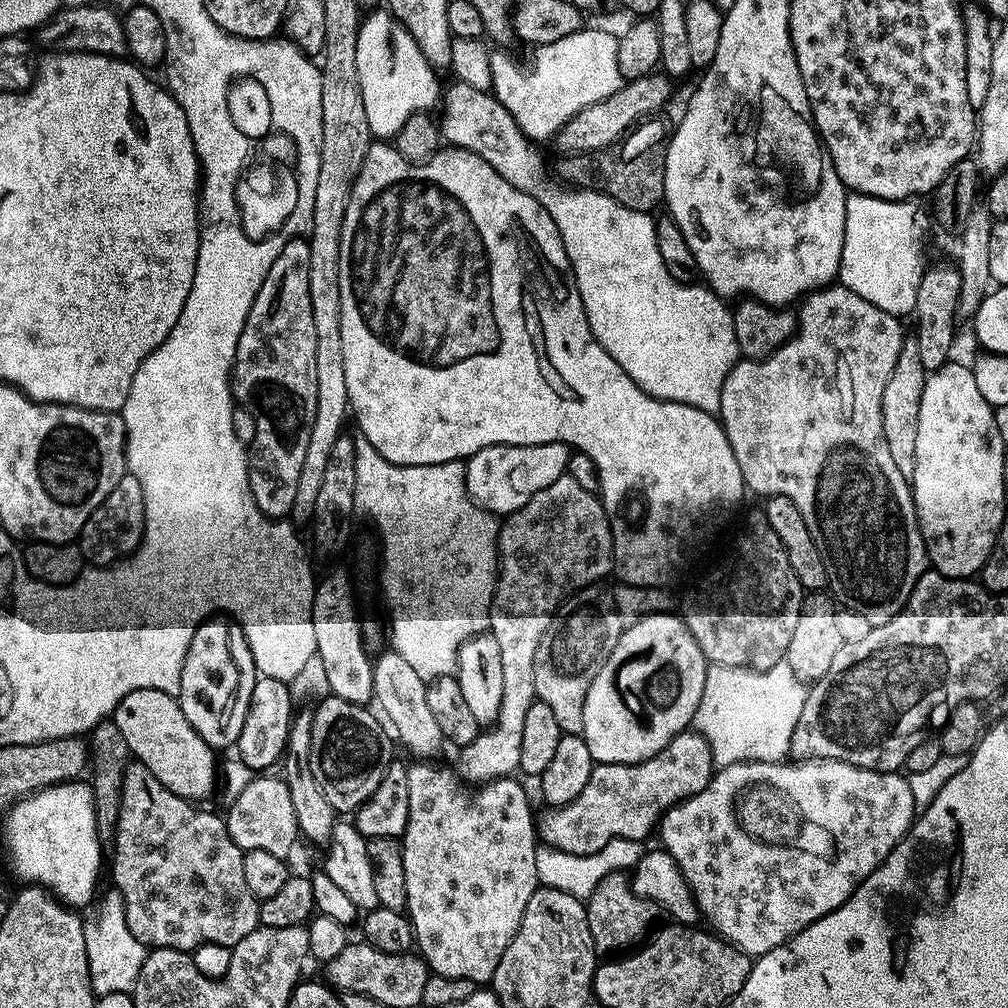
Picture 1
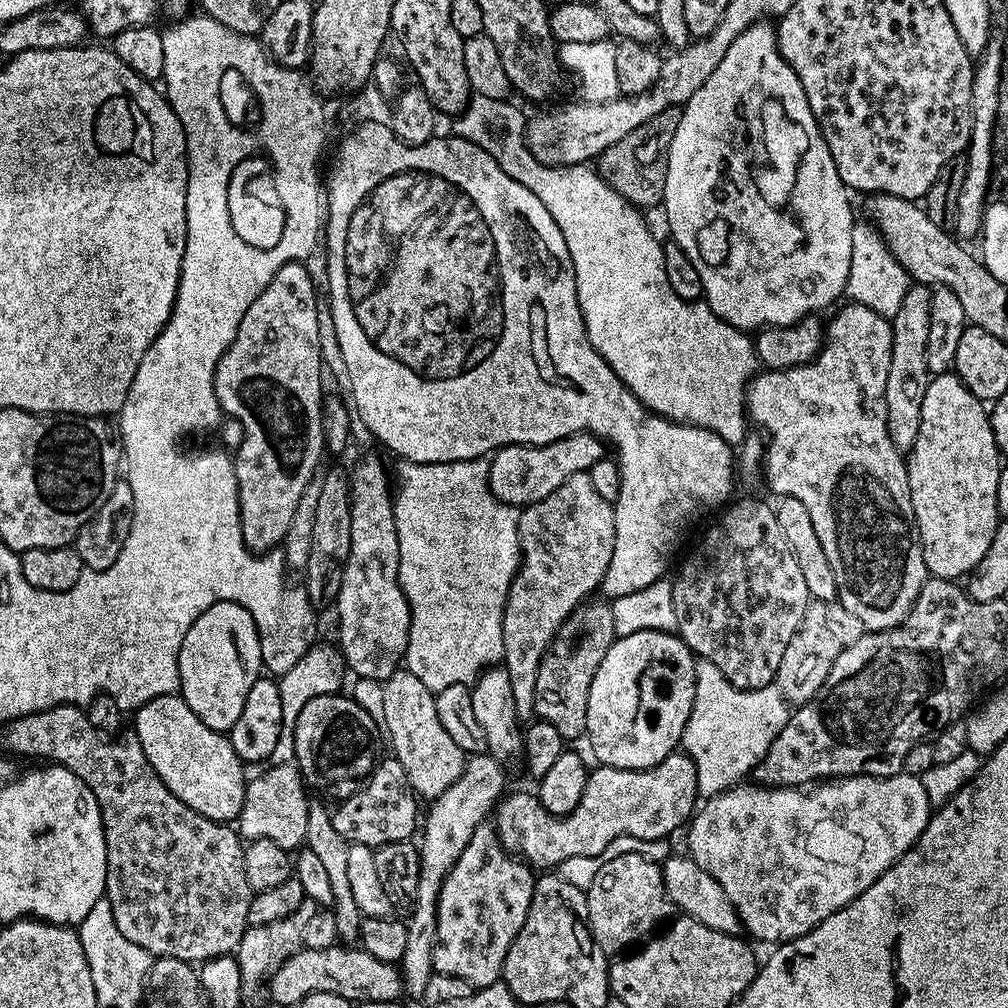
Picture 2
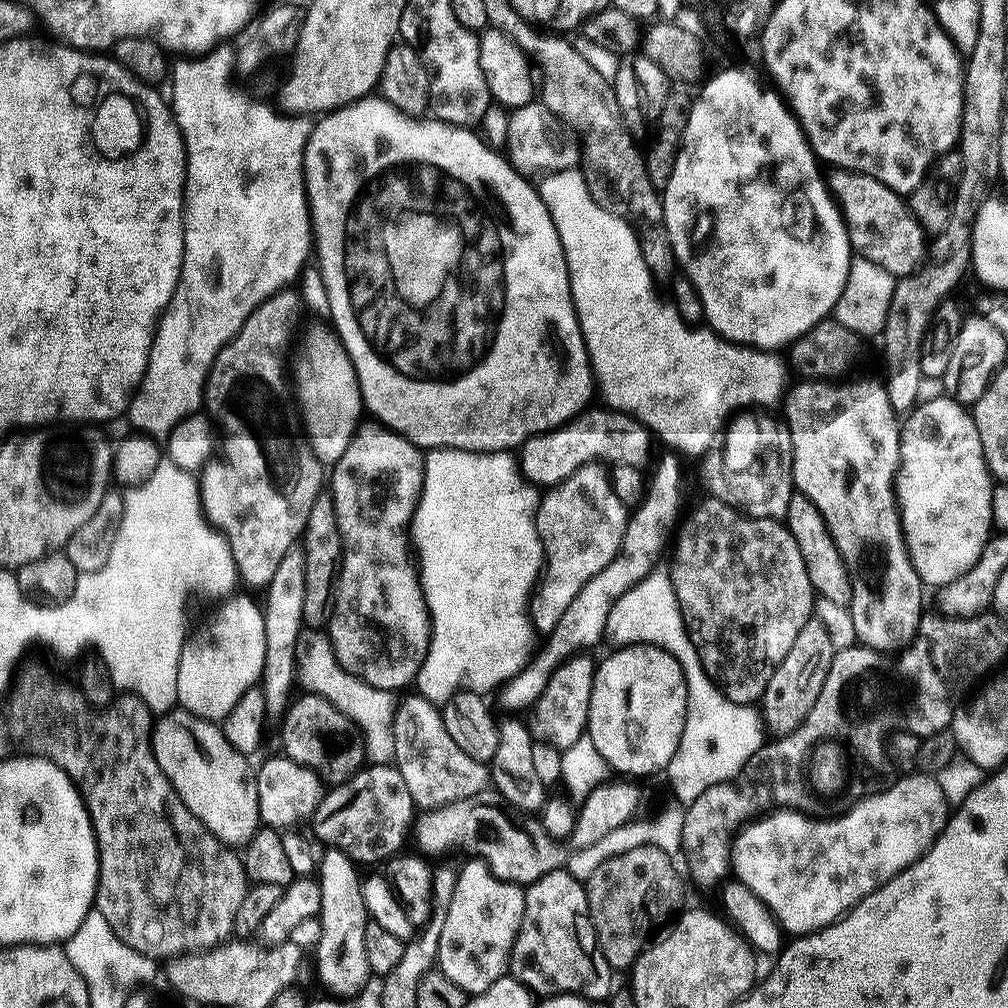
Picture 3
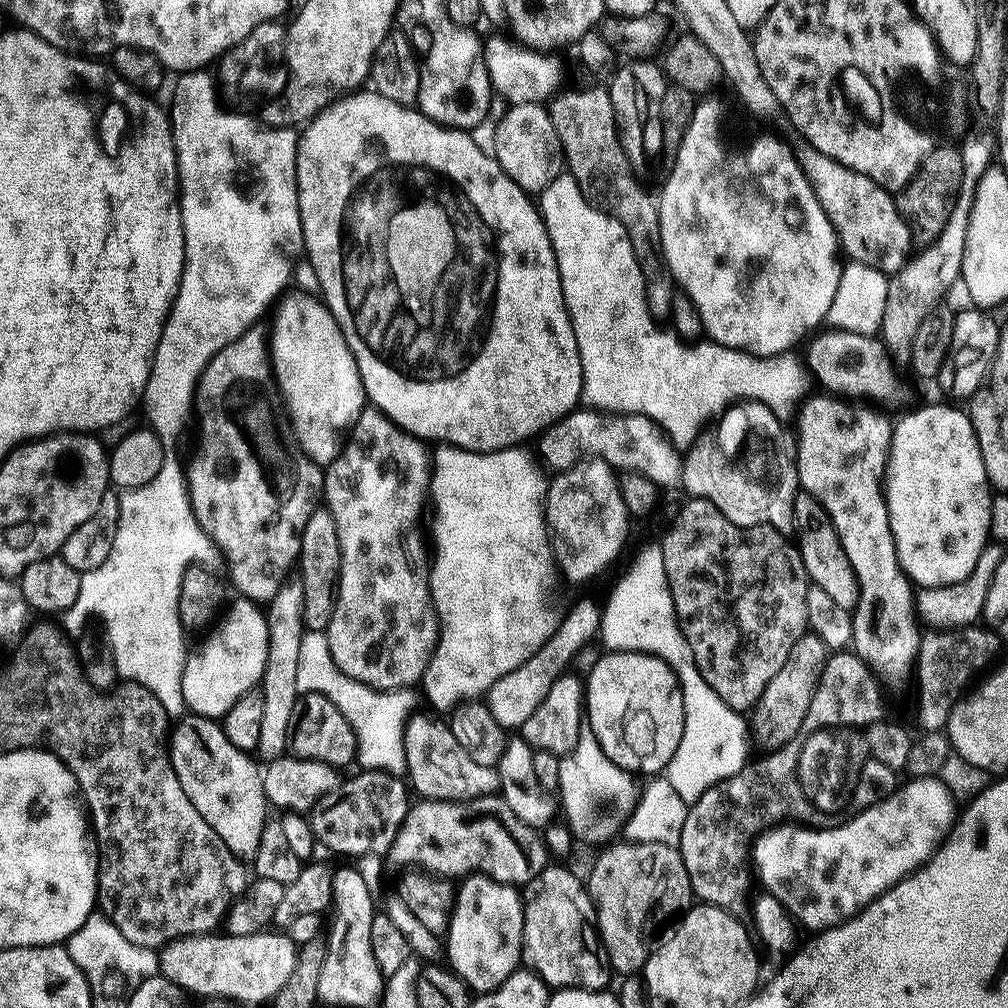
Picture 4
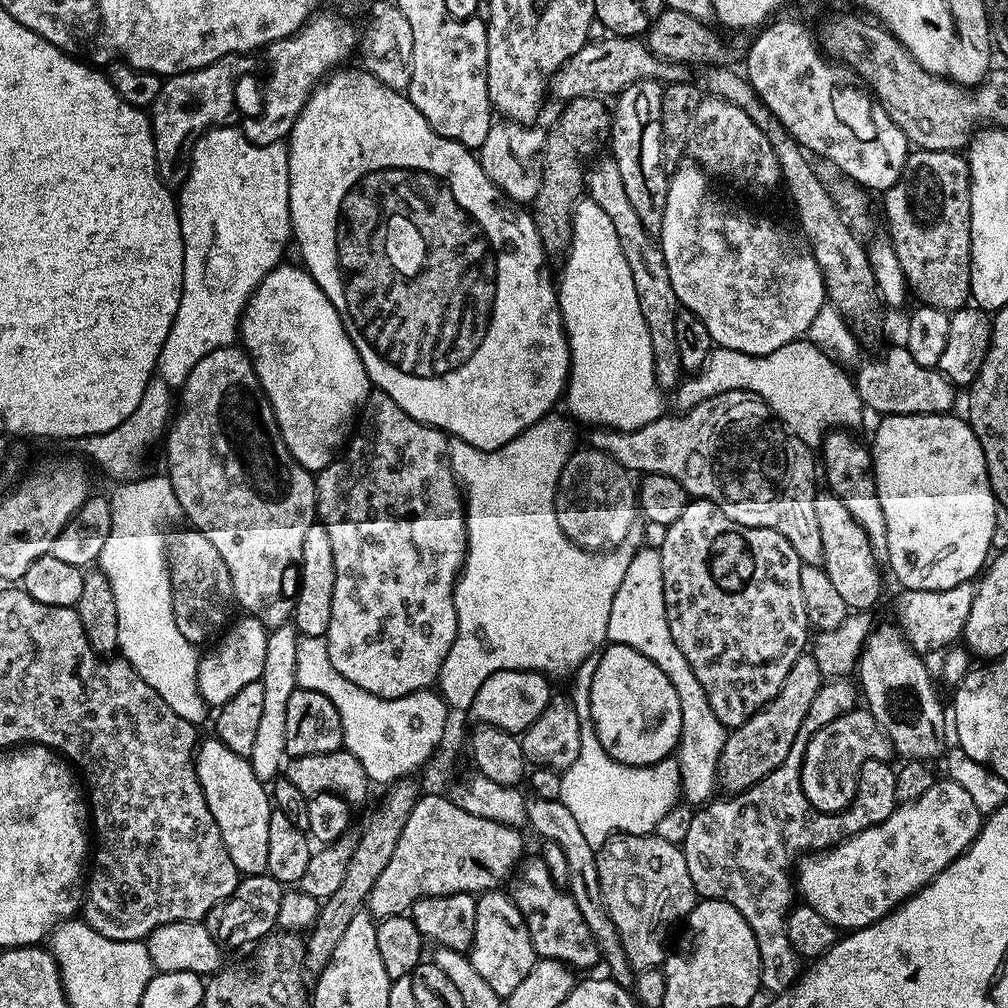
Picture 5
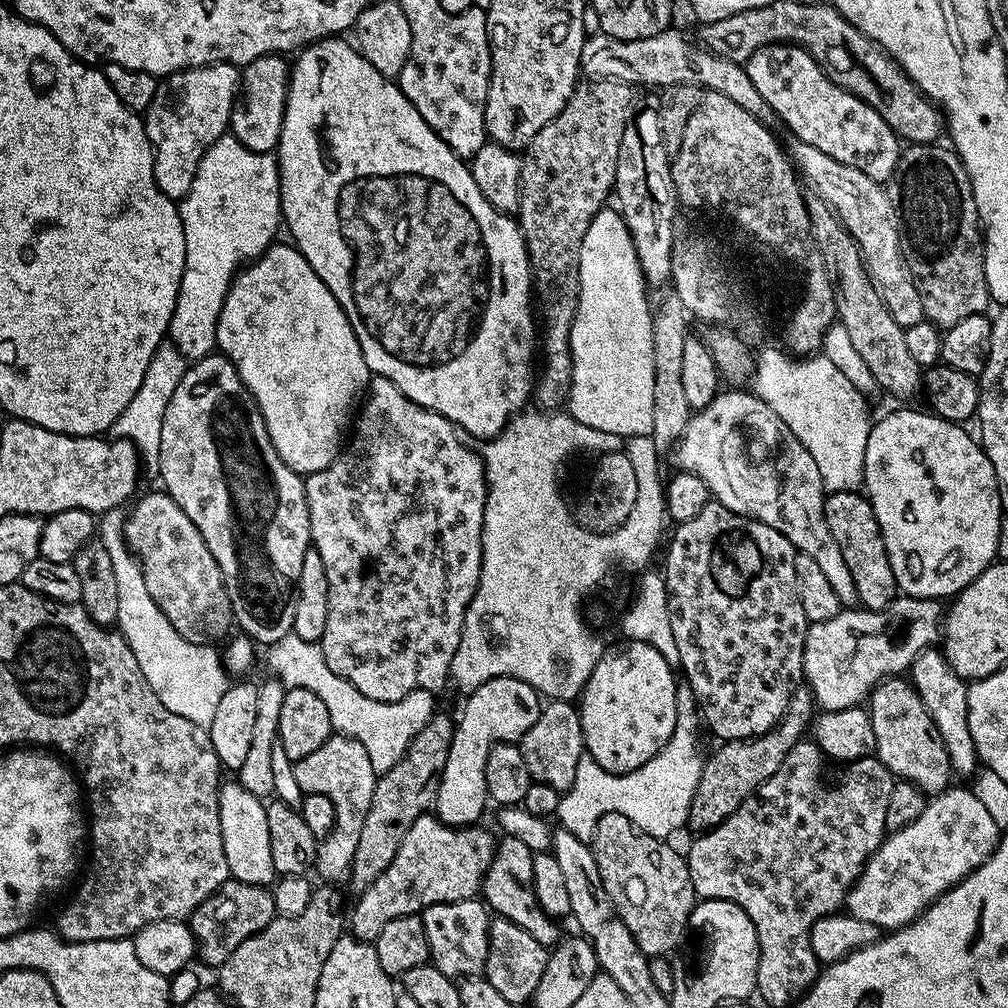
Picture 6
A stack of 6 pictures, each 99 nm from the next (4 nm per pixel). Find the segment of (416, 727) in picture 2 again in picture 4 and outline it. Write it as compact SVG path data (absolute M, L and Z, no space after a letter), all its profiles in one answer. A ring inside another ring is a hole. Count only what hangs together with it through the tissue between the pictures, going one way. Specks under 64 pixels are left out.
M413 715L404 731L408 754L406 776L410 784L412 779L411 787L416 787L425 800L475 802L481 798L495 797L500 791L499 771L474 762L447 723L439 724L420 715Z

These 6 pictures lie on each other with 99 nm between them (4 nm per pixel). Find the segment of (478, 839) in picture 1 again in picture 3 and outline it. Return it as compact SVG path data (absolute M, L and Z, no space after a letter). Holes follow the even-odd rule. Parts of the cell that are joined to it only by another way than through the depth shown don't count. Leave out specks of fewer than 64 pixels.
M471 858L464 865L459 865L456 874L454 894L450 898L450 906L446 910L446 923L442 926L442 934L438 938L438 954L436 964L438 971L446 974L454 986L462 986L469 994L485 992L498 982L498 978L506 975L512 959L512 947L522 922L524 913L524 888L512 884L509 880L499 880L492 873L492 867L483 858Z

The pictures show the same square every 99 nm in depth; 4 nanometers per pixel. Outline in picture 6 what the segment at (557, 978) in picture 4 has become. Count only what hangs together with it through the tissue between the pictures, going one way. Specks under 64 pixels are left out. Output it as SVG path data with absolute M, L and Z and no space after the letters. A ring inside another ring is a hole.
M501 835L496 841L494 858L484 875L482 899L496 916L514 922L514 926L522 926L526 934L538 938L545 946L555 946L560 943L562 933L555 919L547 916L538 902L538 894L534 894L534 854L522 838Z

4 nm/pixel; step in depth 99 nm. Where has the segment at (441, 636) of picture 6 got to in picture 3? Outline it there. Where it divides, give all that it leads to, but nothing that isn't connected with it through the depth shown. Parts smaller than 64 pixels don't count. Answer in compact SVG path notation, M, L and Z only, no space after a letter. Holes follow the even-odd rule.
M379 422L361 423L356 433L350 438L350 446L346 446L346 454L338 458L338 462L330 468L330 491L334 498L334 506L338 514L338 528L342 534L344 543L344 561L340 563L340 576L336 579L336 601L332 617L328 619L326 635L332 642L332 649L336 655L336 661L350 674L354 674L360 680L365 680L370 686L381 688L387 692L395 693L396 688L404 688L415 681L418 670L428 653L430 638L432 637L432 619L428 617L428 607L424 592L420 588L420 577L415 567L408 568L408 556L410 560L410 532L409 525L416 504L420 500L420 490L424 485L424 457L421 449L411 444L405 436L399 436L390 428L385 428Z

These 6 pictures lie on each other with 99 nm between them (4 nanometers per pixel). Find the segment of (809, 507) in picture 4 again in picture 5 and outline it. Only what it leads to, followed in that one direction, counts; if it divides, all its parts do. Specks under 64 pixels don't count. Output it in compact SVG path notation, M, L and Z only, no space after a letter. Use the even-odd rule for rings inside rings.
M831 490L817 491L814 498L814 518L818 522L815 539L820 540L820 552L824 555L822 566L834 582L842 602L850 610L872 610L880 596L880 568L876 565L877 553L868 541L862 526L846 510L844 501L837 498Z

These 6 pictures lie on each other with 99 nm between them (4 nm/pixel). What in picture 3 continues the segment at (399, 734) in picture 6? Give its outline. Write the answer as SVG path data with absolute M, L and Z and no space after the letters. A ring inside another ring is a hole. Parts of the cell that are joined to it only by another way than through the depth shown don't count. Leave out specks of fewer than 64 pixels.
M305 627L301 631L298 642L296 643L296 671L298 673L298 684L301 689L307 690L309 693L321 696L329 700L334 706L338 706L338 710L342 710L342 714L346 714L352 723L360 727L360 731L364 734L364 746L366 756L371 763L386 764L395 761L396 751L394 750L394 718L396 717L397 697L391 692L375 688L360 680L354 674L350 674L341 664L336 661L336 655L332 649L332 642L328 639L323 631Z

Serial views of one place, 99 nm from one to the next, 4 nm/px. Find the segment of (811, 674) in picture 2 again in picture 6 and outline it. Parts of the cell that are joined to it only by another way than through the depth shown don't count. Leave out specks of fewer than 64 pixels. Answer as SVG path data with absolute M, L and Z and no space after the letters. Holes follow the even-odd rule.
M801 686L790 698L790 706L784 717L765 736L721 743L720 749L704 761L704 769L692 799L691 827L696 827L696 830L717 828L723 820L730 818L730 814L734 814L734 810L738 810L738 806L742 806L742 802L746 802L746 798L755 794L780 769L784 757L790 754L790 750L794 750L797 742L805 739L807 732L804 731L807 728L809 731L814 720L812 708L814 709L812 691Z

